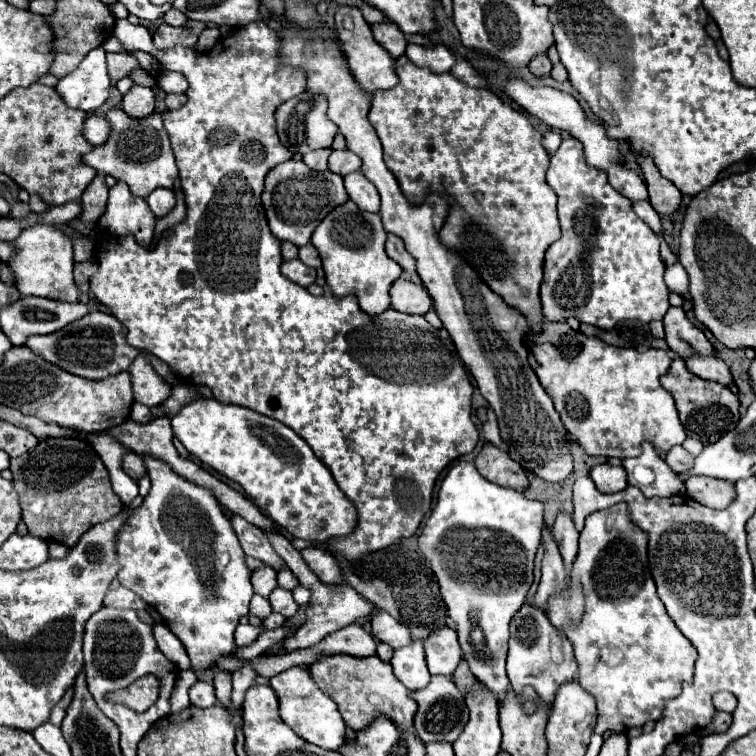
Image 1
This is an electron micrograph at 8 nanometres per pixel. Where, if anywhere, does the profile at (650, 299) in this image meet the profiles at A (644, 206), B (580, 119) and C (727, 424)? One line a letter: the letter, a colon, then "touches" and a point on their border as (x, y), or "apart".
A: touches (643, 219)
B: touches (599, 169)
C: apart

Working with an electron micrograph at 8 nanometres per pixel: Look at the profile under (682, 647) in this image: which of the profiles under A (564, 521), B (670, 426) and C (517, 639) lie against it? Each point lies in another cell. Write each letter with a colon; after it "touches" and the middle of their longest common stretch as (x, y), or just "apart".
A: touches (577, 550)
B: apart
C: touches (573, 654)

